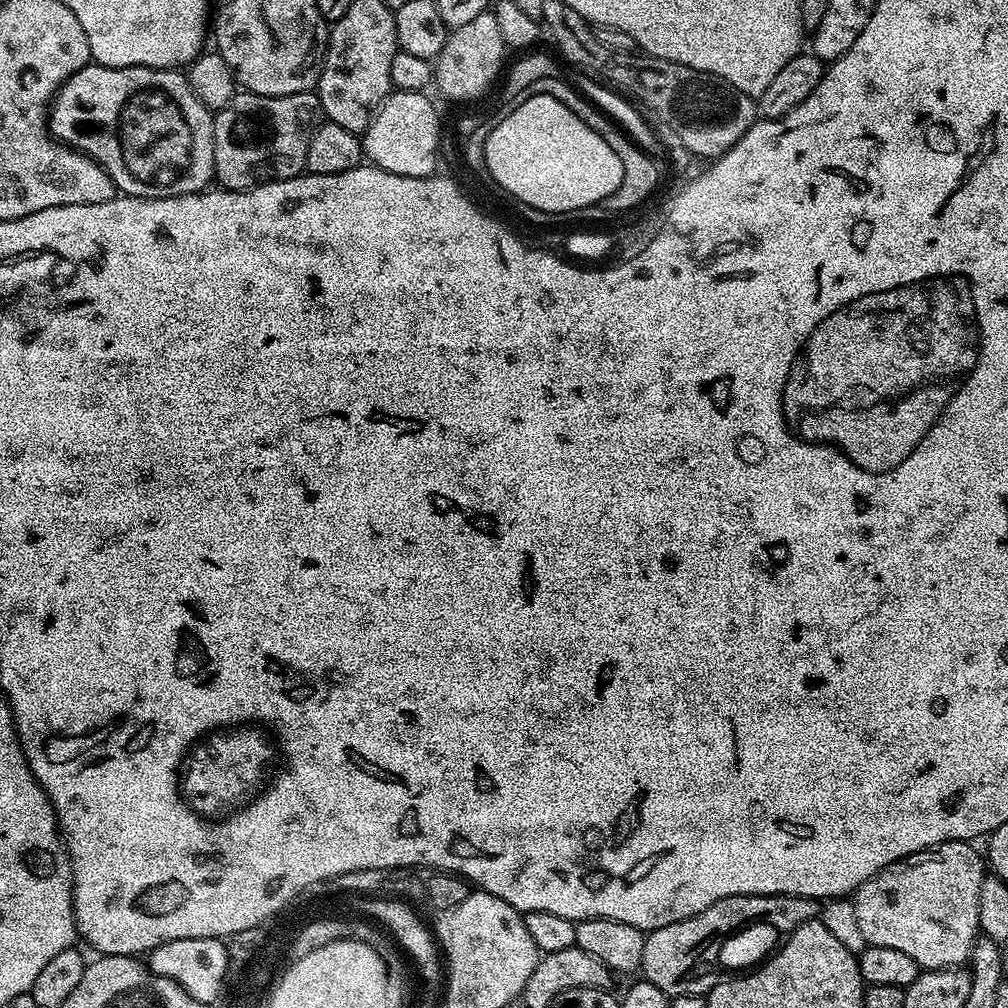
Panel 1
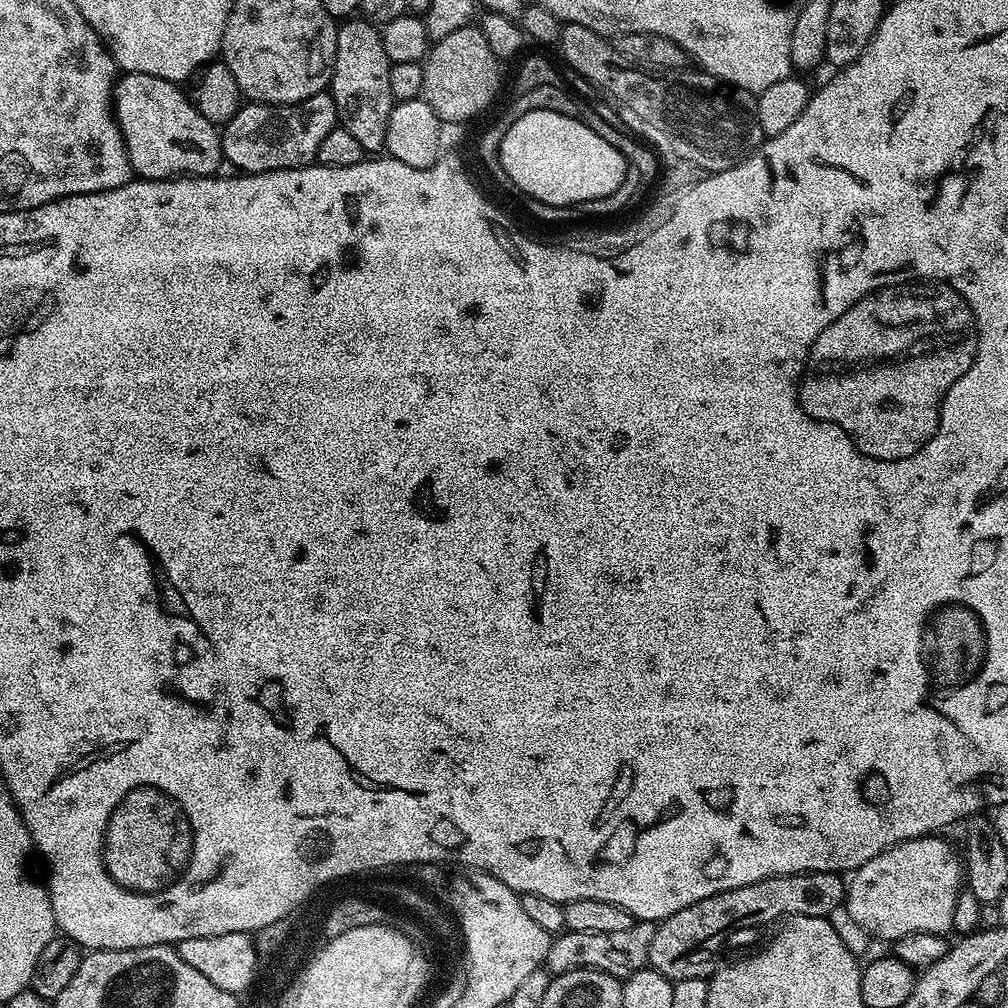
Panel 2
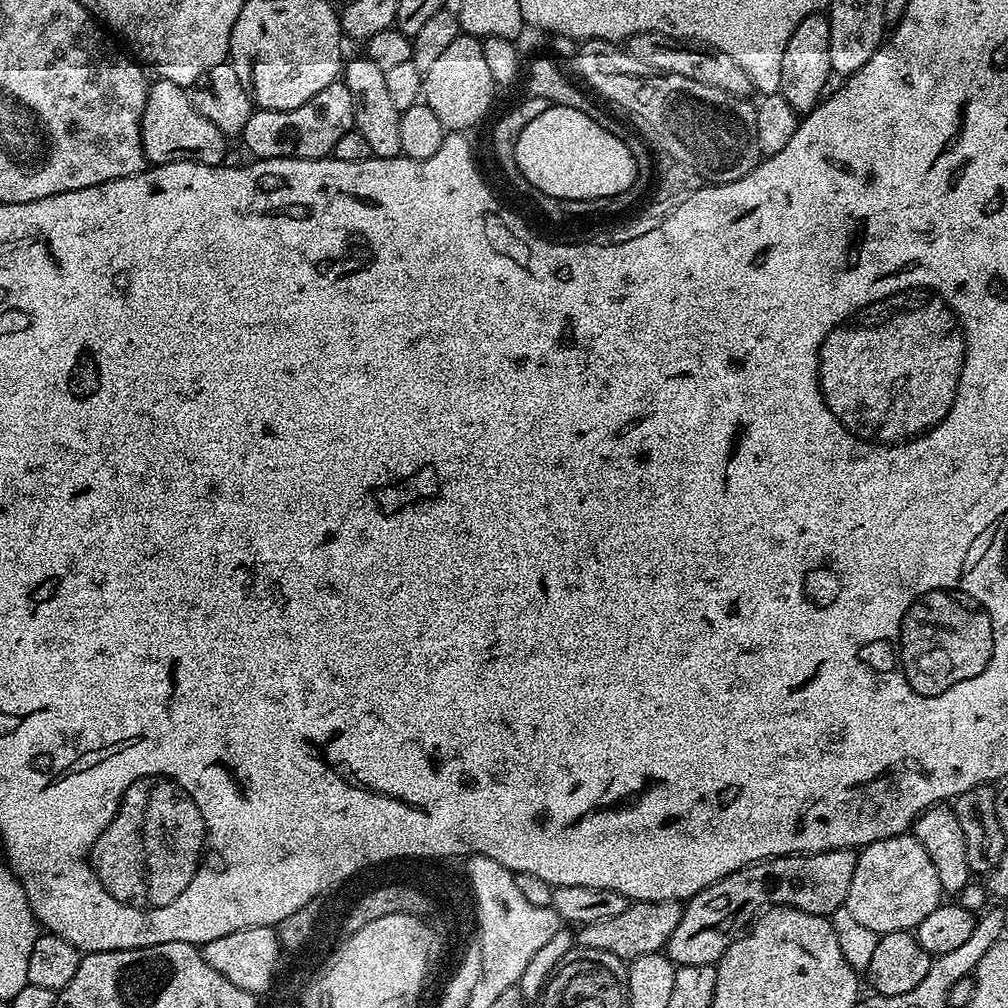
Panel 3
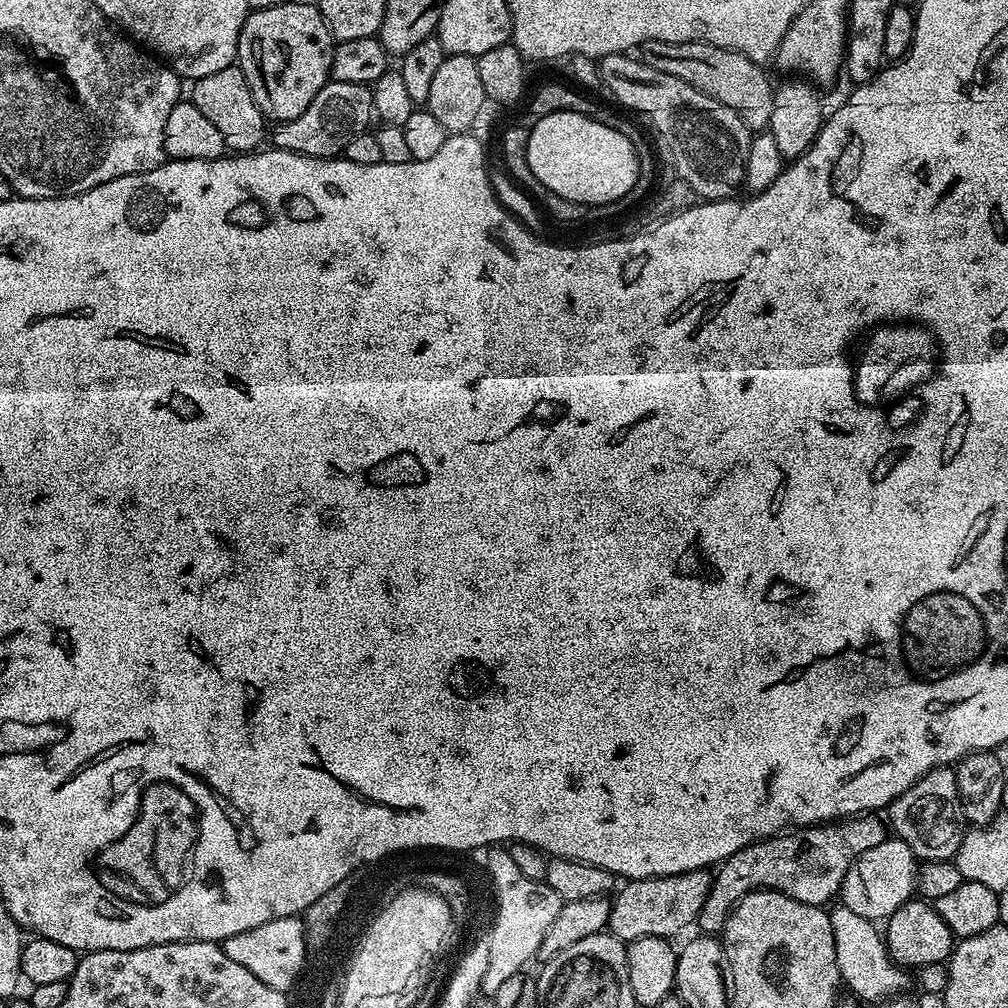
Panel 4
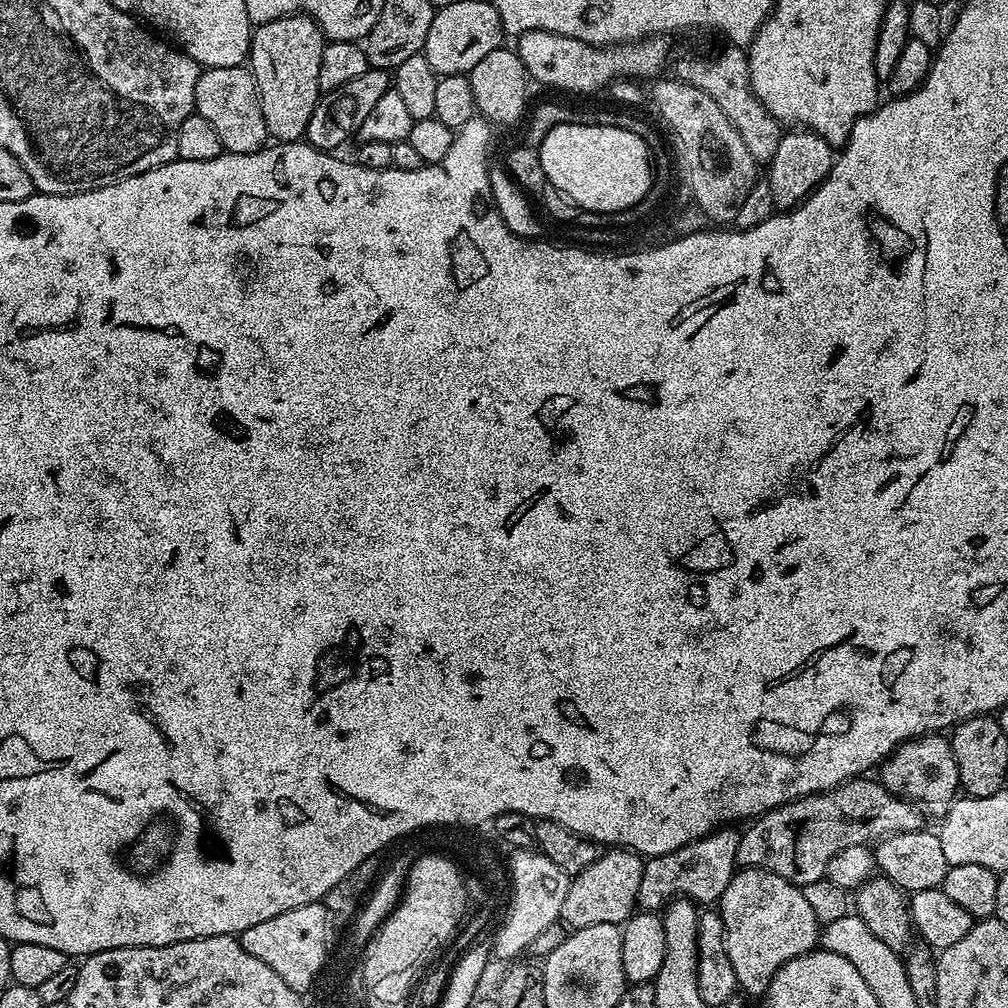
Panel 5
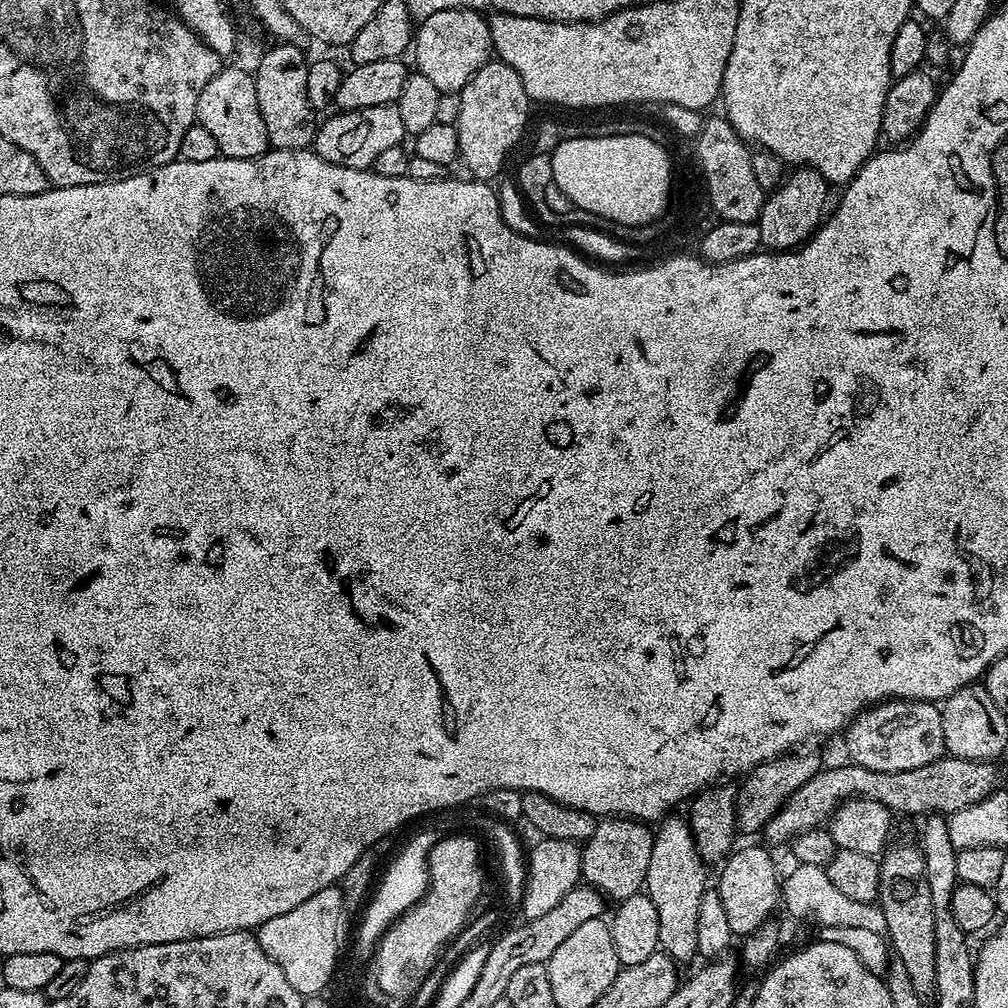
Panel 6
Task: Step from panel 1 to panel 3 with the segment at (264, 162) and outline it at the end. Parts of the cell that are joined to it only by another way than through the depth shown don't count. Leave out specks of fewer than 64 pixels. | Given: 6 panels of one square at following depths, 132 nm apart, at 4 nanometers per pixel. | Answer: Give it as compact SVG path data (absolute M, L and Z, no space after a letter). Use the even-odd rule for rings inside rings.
M342 82L318 90L310 102L294 110L253 111L250 122L246 122L242 141L248 147L249 157L256 160L270 158L298 158L299 160L322 160L332 156L334 146L341 140L342 134L356 127L356 100L352 89Z

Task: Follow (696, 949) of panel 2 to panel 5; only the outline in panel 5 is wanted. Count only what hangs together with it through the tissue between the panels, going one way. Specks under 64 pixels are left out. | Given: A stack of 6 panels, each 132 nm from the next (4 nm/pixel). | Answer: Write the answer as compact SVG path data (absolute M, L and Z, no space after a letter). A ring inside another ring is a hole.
M857 778L854 780L846 780L844 783L839 784L836 788L832 788L829 792L816 792L812 796L803 796L797 800L791 800L789 804L783 804L777 808L771 808L770 811L765 812L762 816L757 816L747 825L746 830L743 829L739 833L740 841L738 842L737 860L736 863L740 868L764 868L768 872L778 874L782 878L786 878L792 884L813 884L819 880L825 879L824 871L830 858L834 858L842 850L846 850L850 846L858 846L863 844L865 846L871 845L873 842L883 840L886 836L897 836L899 832L919 832L925 827L924 820L926 816L917 805L911 804L908 800L901 800L898 796L893 796L890 790L886 790L884 785L880 783L879 779L872 778Z

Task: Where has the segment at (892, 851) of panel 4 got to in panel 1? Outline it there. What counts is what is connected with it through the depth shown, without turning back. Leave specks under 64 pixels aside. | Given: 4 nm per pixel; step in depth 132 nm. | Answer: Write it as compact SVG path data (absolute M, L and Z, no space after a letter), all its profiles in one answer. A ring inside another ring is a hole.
M951 840L940 845L927 858L891 864L868 879L852 900L865 945L890 946L894 950L902 950L902 954L910 954L910 958L916 960L921 970L943 970L967 965L976 938L981 935L978 894L982 891L986 875L985 857L981 853L979 856L972 848L975 847L969 841Z

